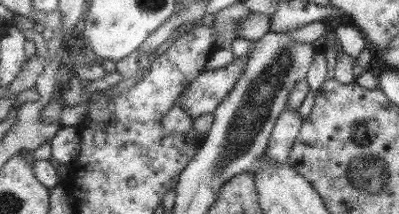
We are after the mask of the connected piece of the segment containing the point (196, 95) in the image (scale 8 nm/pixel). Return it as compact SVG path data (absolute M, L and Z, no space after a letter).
M248 56L236 58L224 68L206 70L188 85L187 91L181 96L183 101L179 102L182 111L193 121L203 115L213 114L239 83L247 63Z

